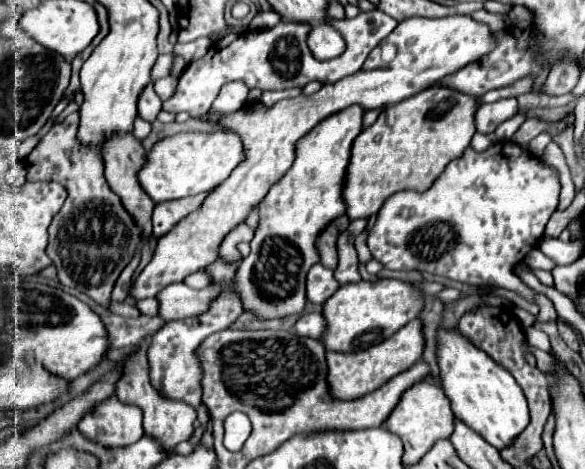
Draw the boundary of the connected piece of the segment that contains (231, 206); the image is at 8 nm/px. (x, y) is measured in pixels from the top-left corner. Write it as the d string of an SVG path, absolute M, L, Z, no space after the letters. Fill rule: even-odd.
M471 16L409 18L399 22L395 32L389 34L369 54L359 72L345 76L335 84L325 84L317 94L287 98L271 108L241 108L237 112L221 116L221 120L217 120L217 126L241 136L247 148L247 160L239 164L239 168L229 176L229 180L217 186L211 194L204 192L173 202L161 202L155 206L153 236L161 238L157 242L151 262L145 266L145 270L137 276L133 284L131 294L135 296L135 300L157 296L165 286L173 282L183 282L189 274L205 270L209 264L213 264L213 260L219 258L217 250L221 246L221 240L237 224L245 222L251 210L257 208L261 200L267 196L269 188L277 180L281 180L281 176L285 176L285 172L291 168L295 160L295 144L299 142L299 138L311 132L321 120L353 104L361 106L363 110L397 104L433 86L441 78L465 68L465 64L481 60L481 56L487 56L495 46L497 44L489 26L473 20ZM385 44L393 44L397 48L397 56L389 62L385 62L381 56L381 48Z

